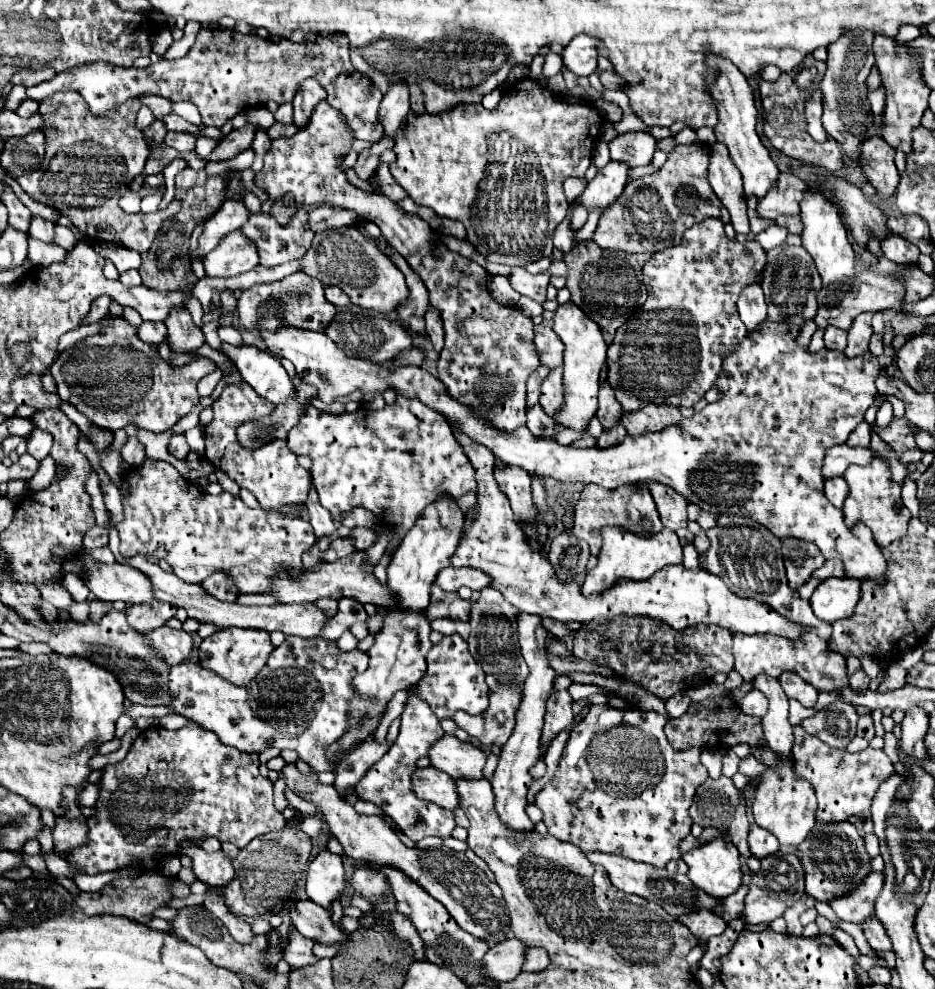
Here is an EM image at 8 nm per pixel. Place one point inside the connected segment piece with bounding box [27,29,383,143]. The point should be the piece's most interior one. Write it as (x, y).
(226, 72)

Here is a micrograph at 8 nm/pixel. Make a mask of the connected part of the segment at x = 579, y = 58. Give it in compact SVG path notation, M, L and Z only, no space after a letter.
M577 35L563 51L563 63L575 75L591 75L597 69L597 39L589 35Z

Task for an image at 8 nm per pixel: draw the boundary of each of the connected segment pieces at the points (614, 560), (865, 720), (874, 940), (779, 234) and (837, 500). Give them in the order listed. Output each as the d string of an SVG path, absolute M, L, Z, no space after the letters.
M603 527L603 547L599 553L599 563L587 571L585 583L583 583L583 593L591 595L597 591L609 589L617 579L649 579L657 569L669 565L669 563L681 563L683 553L681 553L681 543L675 531L671 529L661 529L659 533L651 537L639 537L633 531L625 531L625 527Z
M871 713L859 717L859 723L857 723L857 735L859 735L859 737L867 737L869 741L875 737L875 725L873 725Z
M868 917L867 921L863 923L863 931L865 931L865 937L873 949L877 949L877 951L891 949L891 941L889 941L883 925L877 921L877 917Z
M773 223L773 225L767 227L765 231L757 233L755 239L757 239L757 241L761 243L761 247L767 251L767 249L773 249L773 247L785 243L785 237L787 237L787 235L789 235L789 231L785 231L785 227Z
M833 477L833 479L825 479L825 497L835 505L835 507L843 507L843 501L847 497L849 489L843 477Z

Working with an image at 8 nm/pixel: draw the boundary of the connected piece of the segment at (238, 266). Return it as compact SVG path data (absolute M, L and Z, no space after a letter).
M241 229L231 231L221 239L221 245L203 257L203 265L209 277L235 277L259 265L257 247L251 239L245 239Z

